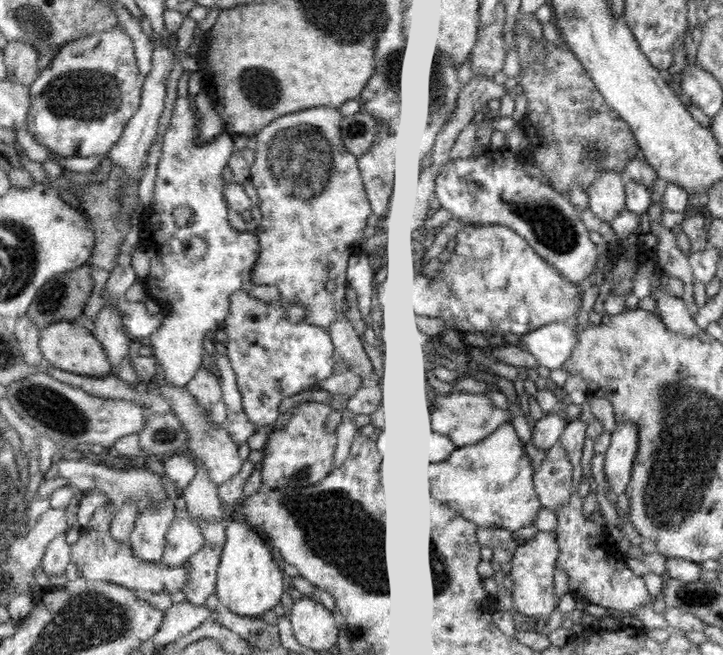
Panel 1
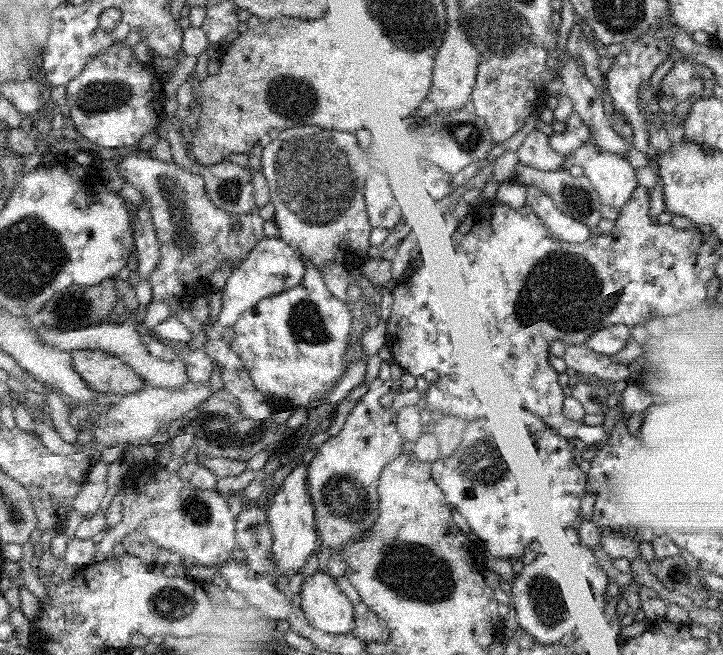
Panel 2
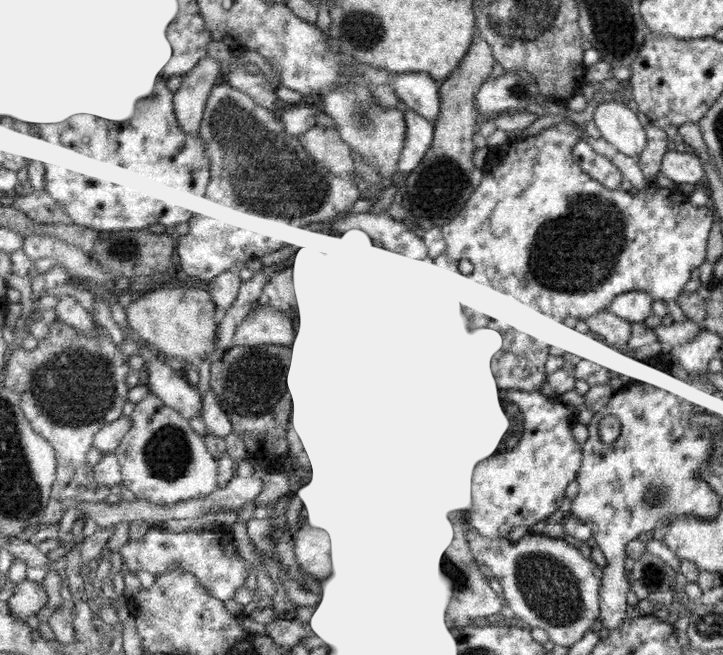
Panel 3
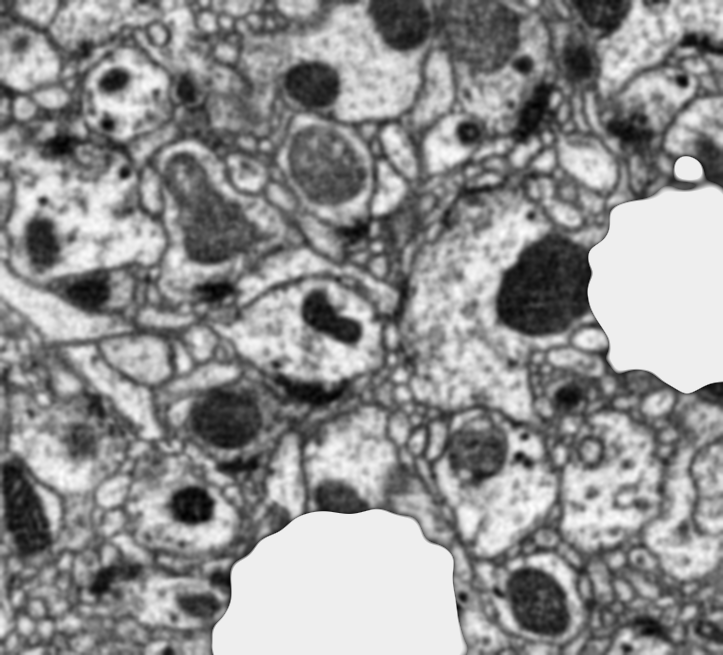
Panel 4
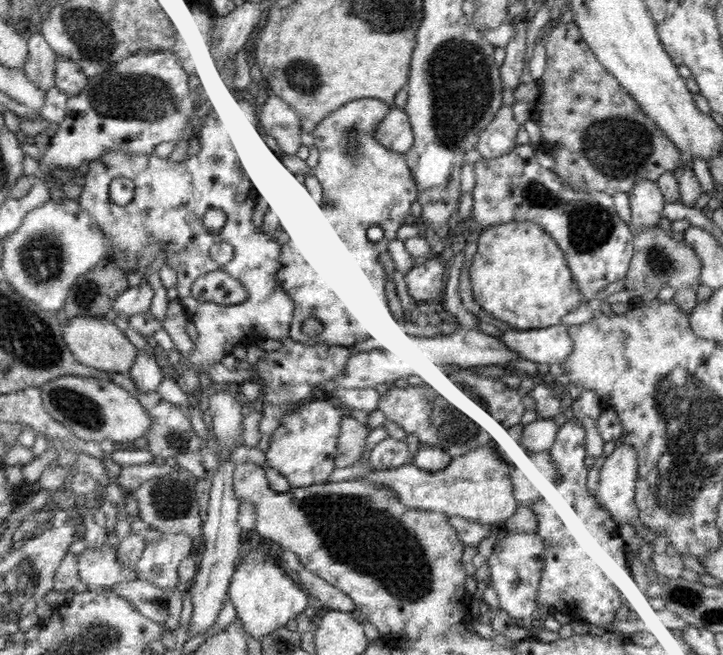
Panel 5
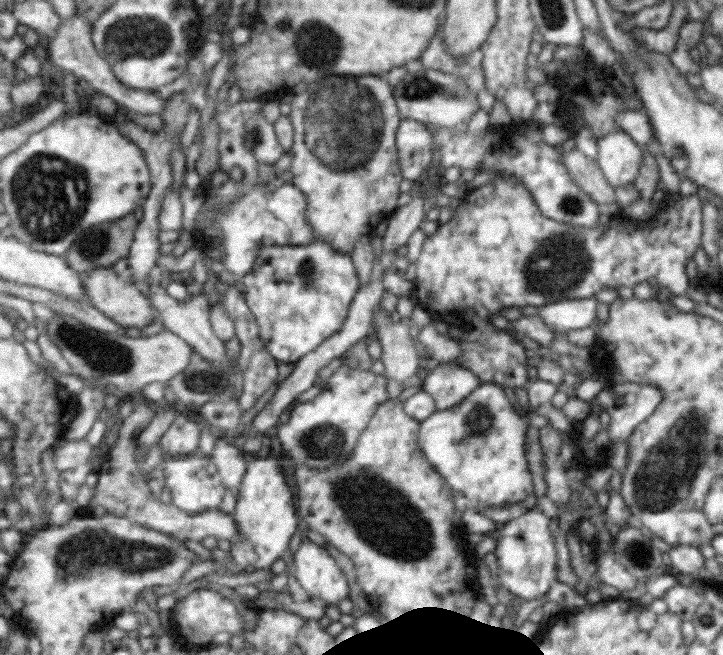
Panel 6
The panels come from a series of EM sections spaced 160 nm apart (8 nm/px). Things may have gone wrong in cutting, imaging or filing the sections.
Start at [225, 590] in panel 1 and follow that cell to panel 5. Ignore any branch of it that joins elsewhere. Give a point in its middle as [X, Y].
[268, 598]

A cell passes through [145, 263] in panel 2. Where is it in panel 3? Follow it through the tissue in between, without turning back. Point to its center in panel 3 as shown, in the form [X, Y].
[191, 102]

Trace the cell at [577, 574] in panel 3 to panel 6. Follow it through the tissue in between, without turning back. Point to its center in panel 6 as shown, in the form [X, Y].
[525, 558]

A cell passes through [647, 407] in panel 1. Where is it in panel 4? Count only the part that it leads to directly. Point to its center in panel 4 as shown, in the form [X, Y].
[681, 552]

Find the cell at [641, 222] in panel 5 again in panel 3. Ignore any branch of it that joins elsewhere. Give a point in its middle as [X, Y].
[617, 122]

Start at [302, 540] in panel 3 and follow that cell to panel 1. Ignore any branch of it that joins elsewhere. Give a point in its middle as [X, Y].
[312, 624]

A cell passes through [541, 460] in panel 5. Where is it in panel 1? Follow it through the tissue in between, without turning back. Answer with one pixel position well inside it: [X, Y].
[553, 480]

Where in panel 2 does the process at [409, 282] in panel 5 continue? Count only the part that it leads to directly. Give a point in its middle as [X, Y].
[503, 284]

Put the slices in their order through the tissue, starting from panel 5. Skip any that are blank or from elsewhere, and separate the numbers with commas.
5, 1, 6, 2, 4, 3

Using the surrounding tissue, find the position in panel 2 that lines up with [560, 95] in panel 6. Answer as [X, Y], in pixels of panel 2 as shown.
[557, 125]

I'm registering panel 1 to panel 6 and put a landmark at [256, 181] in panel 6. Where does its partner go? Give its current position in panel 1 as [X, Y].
[218, 229]

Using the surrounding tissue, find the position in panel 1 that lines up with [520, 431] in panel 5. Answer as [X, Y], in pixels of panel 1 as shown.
[519, 432]

